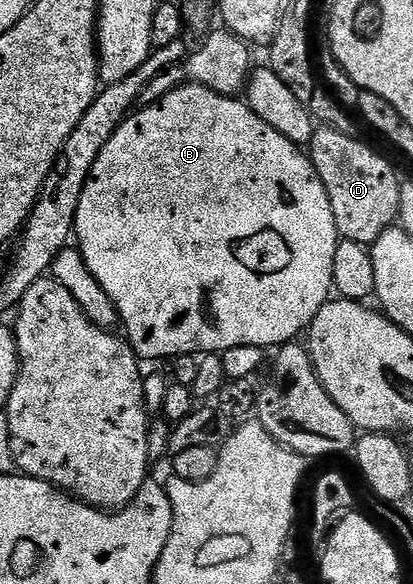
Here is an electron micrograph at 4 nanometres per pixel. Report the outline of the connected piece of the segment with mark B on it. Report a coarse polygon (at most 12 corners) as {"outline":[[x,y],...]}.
{"outline":[[192,82],[73,231],[142,361],[276,349],[334,291],[308,155]]}

